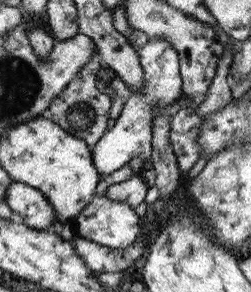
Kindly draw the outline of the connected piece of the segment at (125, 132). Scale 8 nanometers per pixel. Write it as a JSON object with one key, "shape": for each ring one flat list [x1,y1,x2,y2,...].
{"shape":[[149,38,148,42,137,51,142,67,142,87,132,92,125,100,120,114,115,118,114,125,97,140,90,148,92,164,103,179,114,170,118,170,134,158,143,162,151,159,153,116,160,107,166,107,177,100,181,92,179,57,170,46,170,42,162,38]]}

